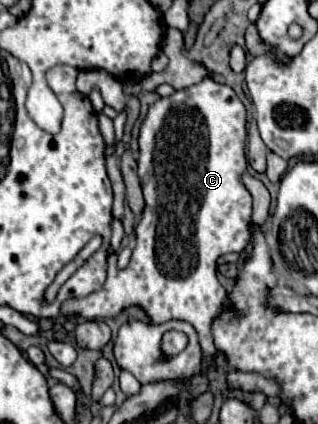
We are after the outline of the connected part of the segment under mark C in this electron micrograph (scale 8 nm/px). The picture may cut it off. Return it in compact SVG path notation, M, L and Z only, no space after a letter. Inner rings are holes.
M204 77L200 83L192 85L192 87L186 87L186 89L180 89L176 93L172 93L170 97L162 97L158 99L150 109L148 109L148 115L140 127L140 157L138 157L138 177L140 177L140 185L142 185L142 191L144 191L144 211L142 211L142 219L140 223L136 225L136 247L132 251L132 259L130 259L130 265L126 267L126 271L118 271L116 277L120 279L108 279L108 287L104 285L102 287L102 295L104 297L110 297L108 301L114 301L114 303L98 303L98 291L86 295L86 297L74 297L74 299L68 299L62 303L62 315L64 317L72 317L78 315L78 317L84 317L84 319L108 319L108 317L116 317L124 307L130 307L130 305L140 305L146 309L146 313L150 315L152 323L166 323L166 321L172 321L172 319L178 319L178 321L186 321L190 323L196 333L198 333L198 339L200 339L200 347L202 347L202 353L206 359L212 359L214 357L214 337L212 337L212 321L222 315L222 311L226 311L228 307L228 293L224 291L224 287L218 283L216 279L216 259L224 253L242 253L244 247L248 245L250 241L250 233L252 233L252 199L250 199L250 193L244 189L244 185L240 183L240 175L246 173L246 157L244 157L244 141L246 141L246 109L242 105L242 101L236 97L236 93L232 91L232 87L224 85L224 83L216 83L212 77Z

